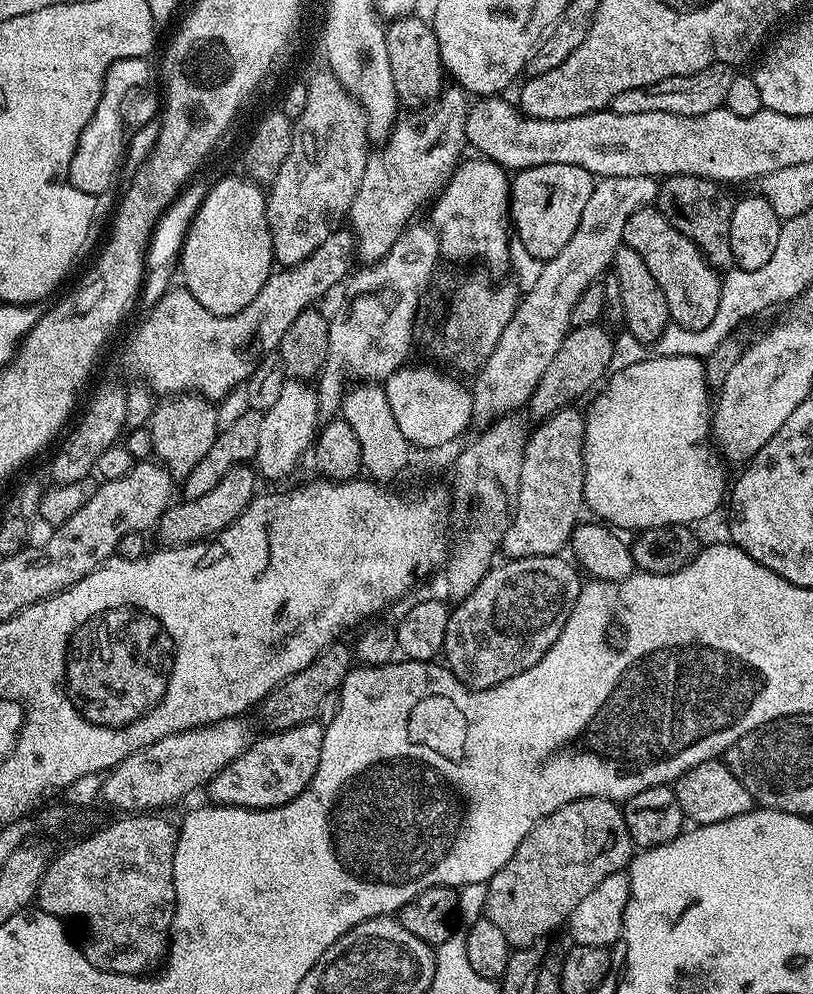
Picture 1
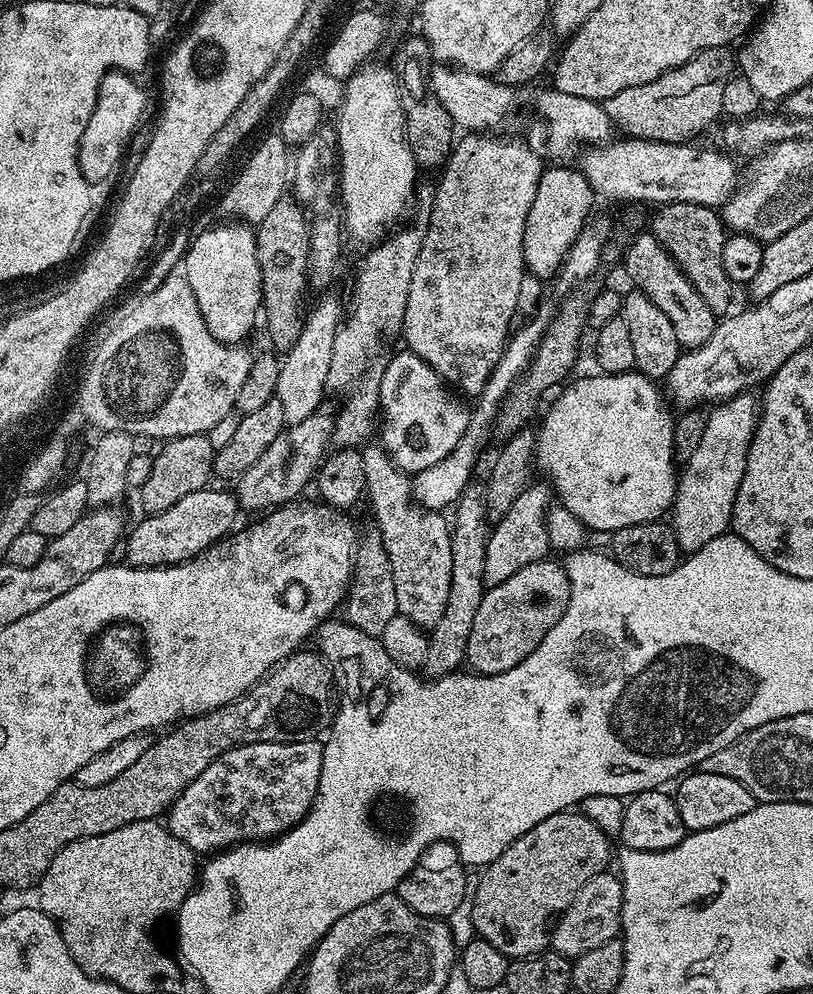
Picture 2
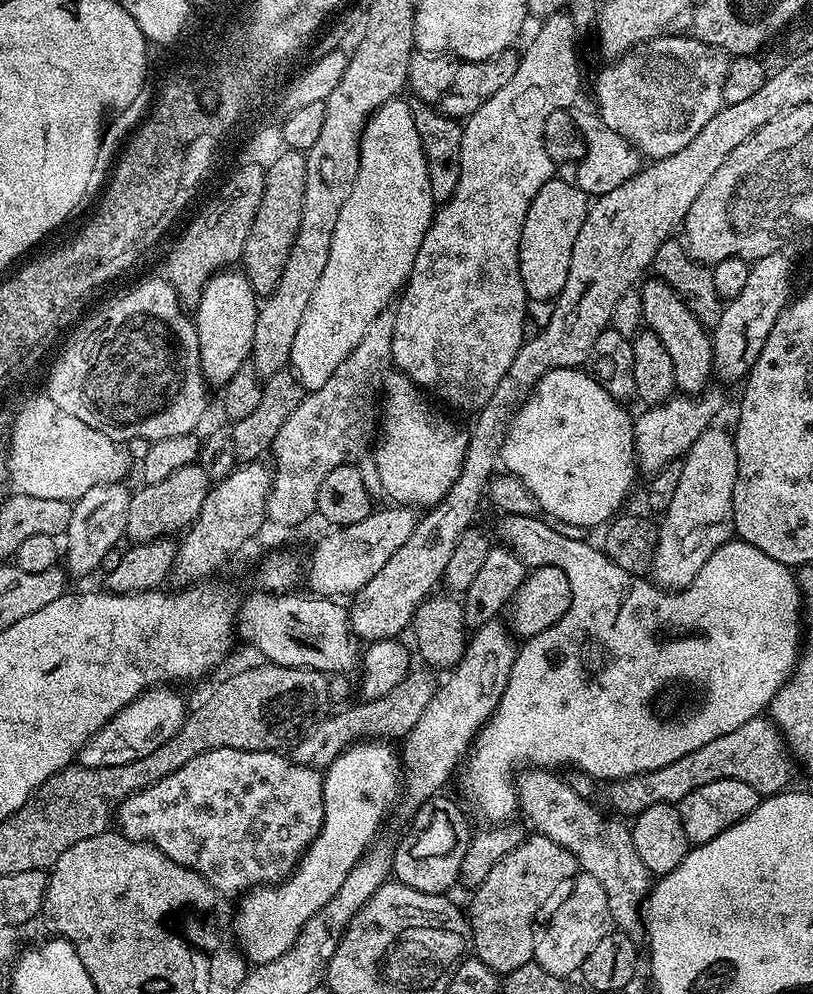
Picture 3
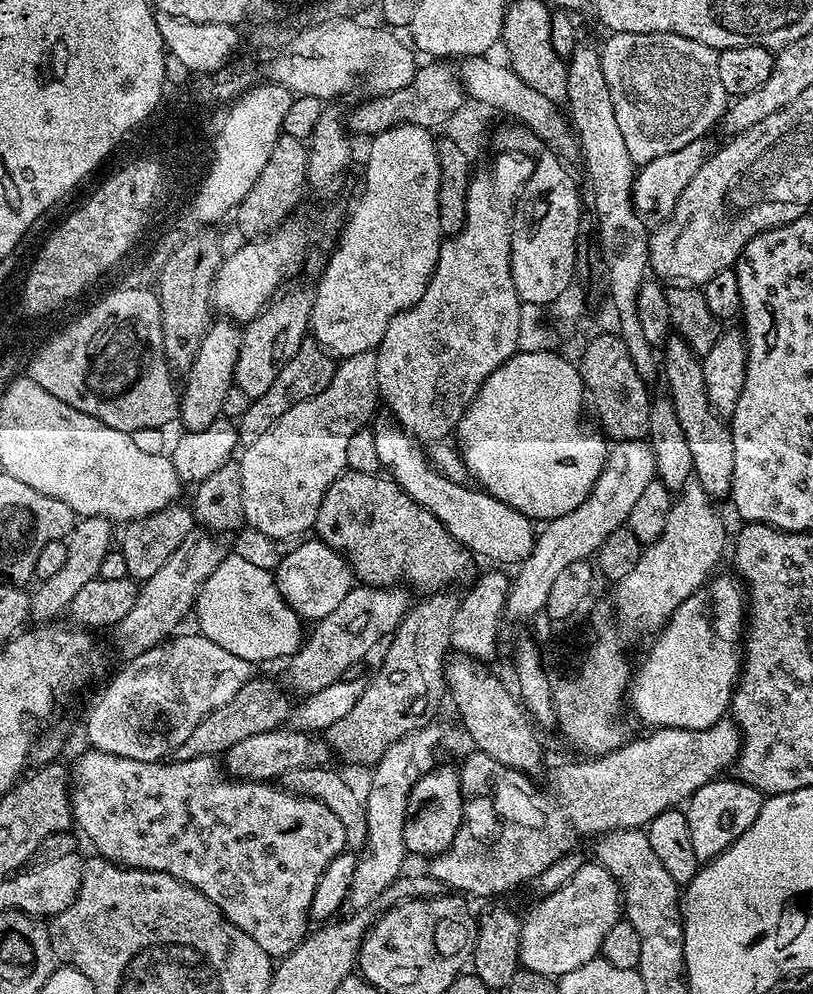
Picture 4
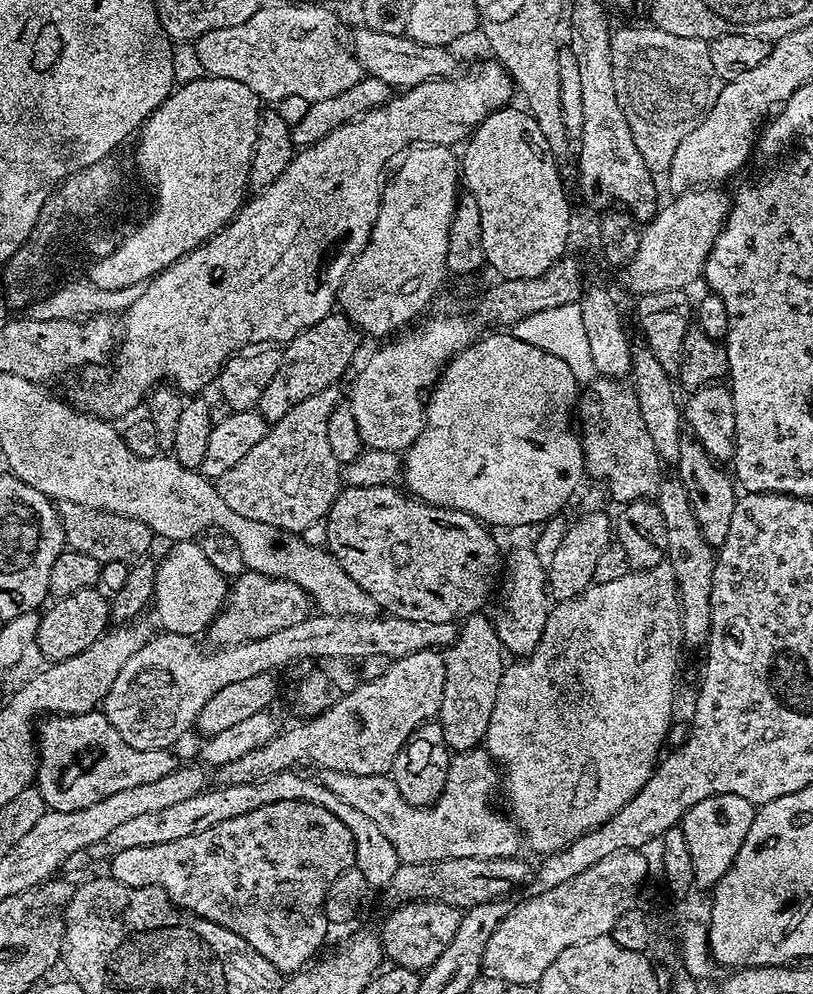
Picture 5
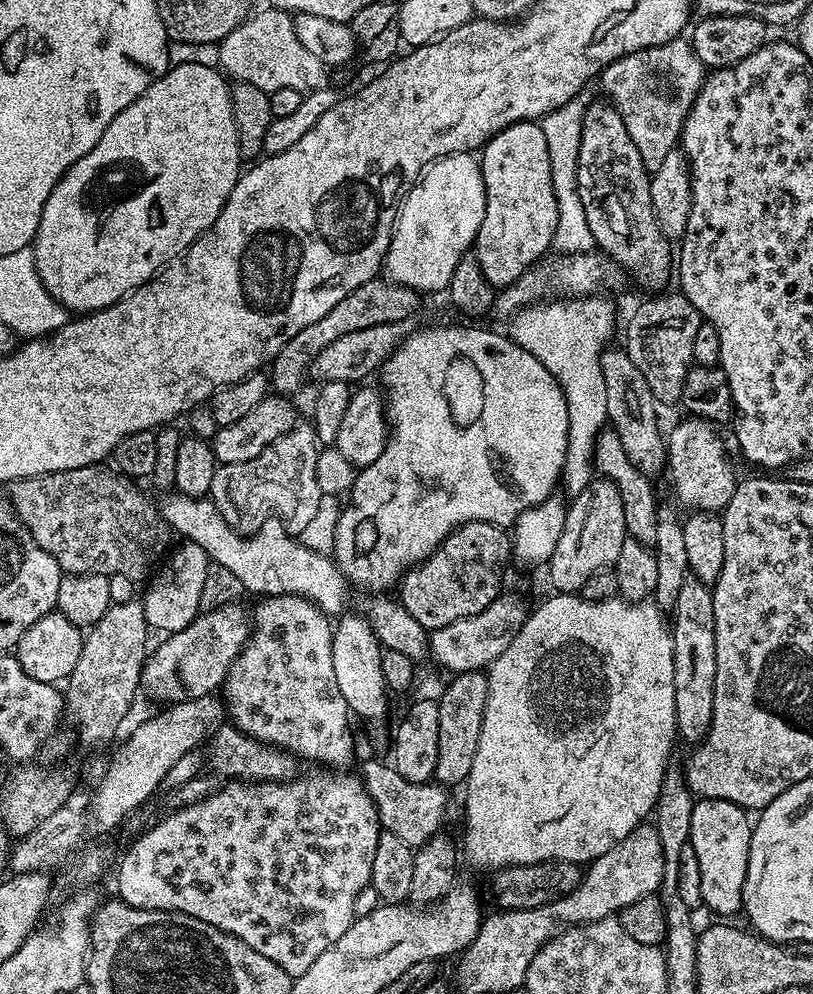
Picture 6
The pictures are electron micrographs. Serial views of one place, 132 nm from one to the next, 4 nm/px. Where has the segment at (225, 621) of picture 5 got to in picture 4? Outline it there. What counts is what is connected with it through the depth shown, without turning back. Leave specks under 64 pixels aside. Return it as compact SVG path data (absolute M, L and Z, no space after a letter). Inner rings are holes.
M311 539L301 542L298 550L284 552L280 565L274 568L276 586L281 596L304 622L326 618L326 614L337 608L338 602L342 602L342 598L346 598L346 594L354 586L354 573L347 560L320 539Z

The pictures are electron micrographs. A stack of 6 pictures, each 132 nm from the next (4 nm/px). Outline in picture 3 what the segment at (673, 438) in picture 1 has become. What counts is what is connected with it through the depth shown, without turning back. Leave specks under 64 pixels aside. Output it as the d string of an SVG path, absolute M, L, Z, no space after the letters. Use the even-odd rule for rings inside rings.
M583 367L579 368L555 368L550 370L543 376L540 381L532 387L532 391L524 397L522 403L512 413L512 420L508 423L507 432L500 443L500 459L499 463L504 464L511 475L517 476L518 479L526 486L526 490L530 490L530 494L534 494L537 509L545 517L551 518L553 521L559 522L561 525L569 524L572 528L596 528L607 525L621 511L620 508L624 504L624 499L632 492L632 483L638 477L638 465L636 462L636 447L634 446L634 434L632 426L633 417L628 417L628 412L621 401L616 400L606 390L602 390L602 386L595 378L590 375Z

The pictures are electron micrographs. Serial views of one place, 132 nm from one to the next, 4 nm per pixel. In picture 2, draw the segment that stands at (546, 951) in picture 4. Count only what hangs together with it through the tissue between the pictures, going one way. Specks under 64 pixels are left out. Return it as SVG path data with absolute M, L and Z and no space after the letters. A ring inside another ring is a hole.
M605 870L594 874L594 878L590 878L590 882L586 882L586 886L582 886L582 890L578 890L578 894L572 899L568 909L559 913L558 919L555 921L554 927L550 932L551 951L557 952L559 956L575 958L586 954L589 950L595 950L597 946L602 946L602 942L610 942L611 940L617 939L621 935L621 914L622 884L619 875L612 870Z

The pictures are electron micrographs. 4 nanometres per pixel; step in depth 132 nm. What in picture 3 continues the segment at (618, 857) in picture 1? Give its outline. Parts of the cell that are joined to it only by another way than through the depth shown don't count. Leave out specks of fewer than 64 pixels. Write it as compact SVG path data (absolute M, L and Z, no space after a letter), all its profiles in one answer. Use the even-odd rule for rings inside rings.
M539 834L521 840L517 848L510 850L510 854L506 854L492 867L483 882L475 885L473 892L476 893L468 908L466 904L470 948L475 959L486 962L486 966L498 974L507 974L518 970L518 966L533 963L538 939L536 915L540 907L564 883L567 885L577 872L574 854L570 854L570 850L558 842Z

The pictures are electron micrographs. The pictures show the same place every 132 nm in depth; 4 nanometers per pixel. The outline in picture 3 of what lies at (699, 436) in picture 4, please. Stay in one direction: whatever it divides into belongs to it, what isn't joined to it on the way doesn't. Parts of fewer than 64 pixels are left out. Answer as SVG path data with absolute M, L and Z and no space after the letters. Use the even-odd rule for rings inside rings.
M645 279L638 288L642 298L644 323L651 332L658 334L658 338L662 338L662 346L666 346L666 351L670 353L670 362L674 362L674 378L676 379L677 389L684 394L699 394L709 387L710 381L708 379L713 379L714 376L712 338L709 329L704 328L702 322L698 322L698 318L694 318L694 314L690 314L690 306L686 306L683 298L674 294L674 290L670 290L670 286L665 280L648 279Z

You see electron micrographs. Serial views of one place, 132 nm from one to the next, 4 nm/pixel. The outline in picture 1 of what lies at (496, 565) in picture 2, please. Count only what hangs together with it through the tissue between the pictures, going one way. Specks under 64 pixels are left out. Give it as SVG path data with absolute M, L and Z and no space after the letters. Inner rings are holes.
M569 406L558 410L529 431L522 458L522 474L514 485L514 507L508 529L500 539L499 551L509 560L559 556L569 547L572 531L581 519L580 508L582 512L585 507L585 413L578 409Z

